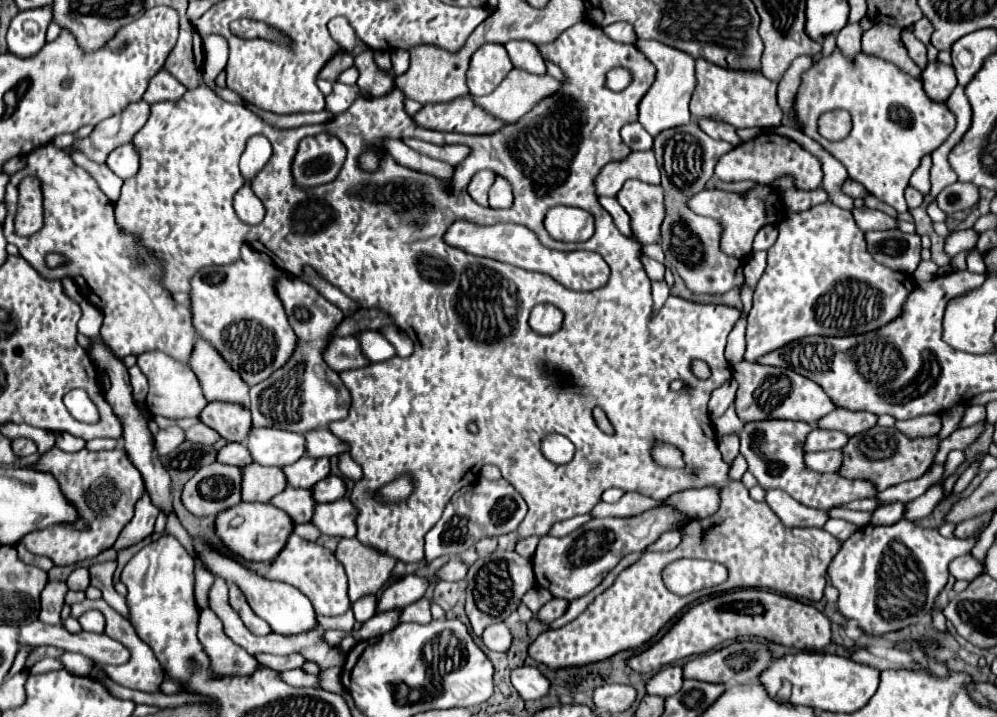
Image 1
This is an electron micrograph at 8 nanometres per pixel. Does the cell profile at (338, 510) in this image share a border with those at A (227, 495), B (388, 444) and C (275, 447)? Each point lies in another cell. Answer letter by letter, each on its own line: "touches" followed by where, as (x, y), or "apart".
A: apart
B: touches (357, 514)
C: apart

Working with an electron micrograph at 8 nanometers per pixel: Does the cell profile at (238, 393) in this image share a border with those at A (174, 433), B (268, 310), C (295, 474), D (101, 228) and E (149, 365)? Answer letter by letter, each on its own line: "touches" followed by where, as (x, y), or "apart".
A: apart
B: touches (225, 360)
C: apart
D: touches (191, 350)
E: touches (199, 382)

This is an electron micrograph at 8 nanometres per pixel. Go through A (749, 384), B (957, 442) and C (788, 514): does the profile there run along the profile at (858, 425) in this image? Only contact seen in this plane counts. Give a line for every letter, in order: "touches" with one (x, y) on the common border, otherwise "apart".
A: touches (823, 416)
B: apart
C: apart

